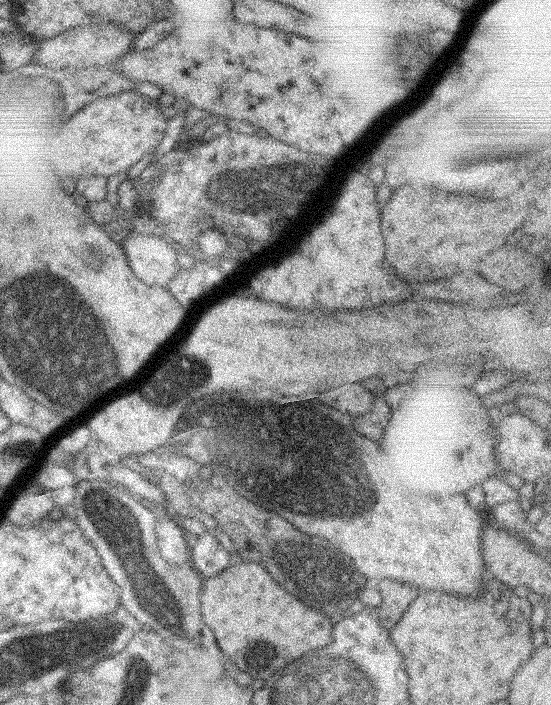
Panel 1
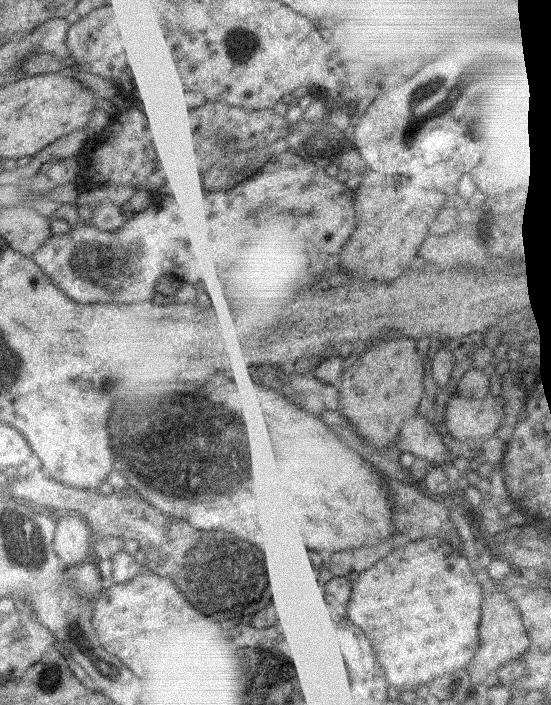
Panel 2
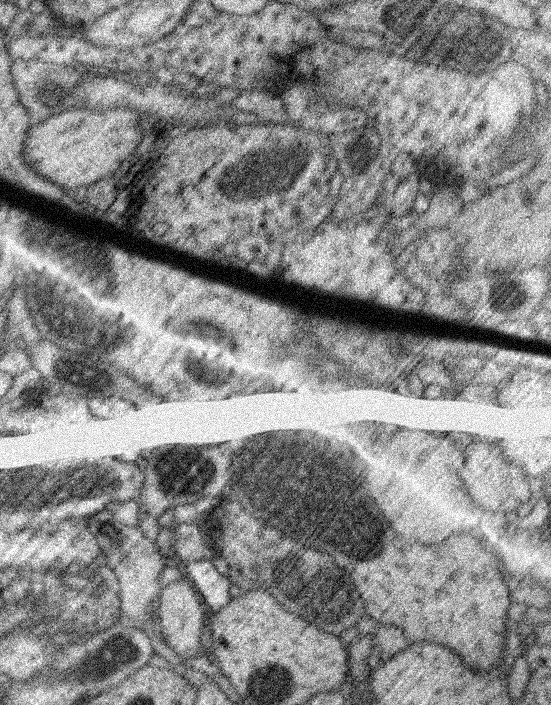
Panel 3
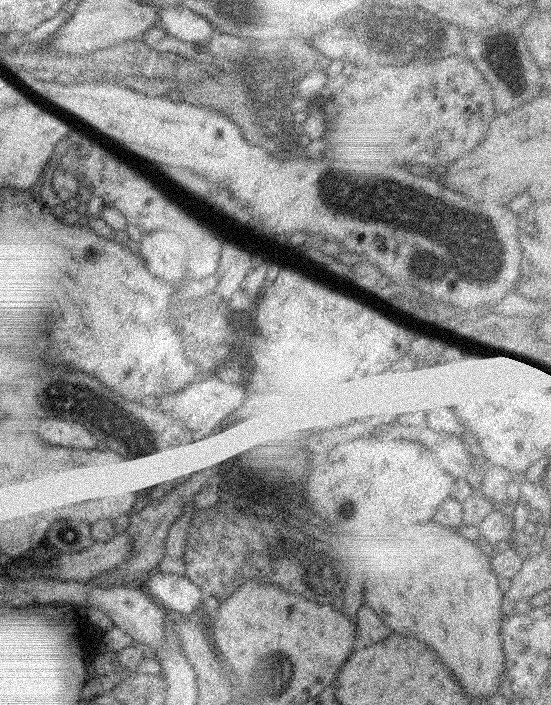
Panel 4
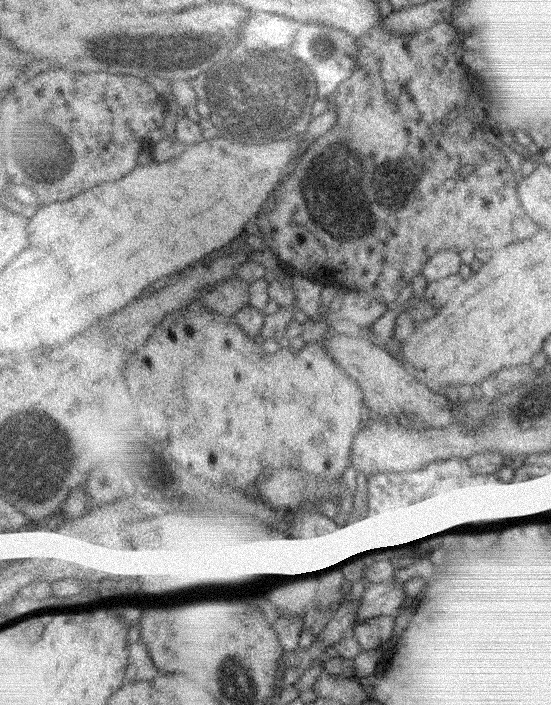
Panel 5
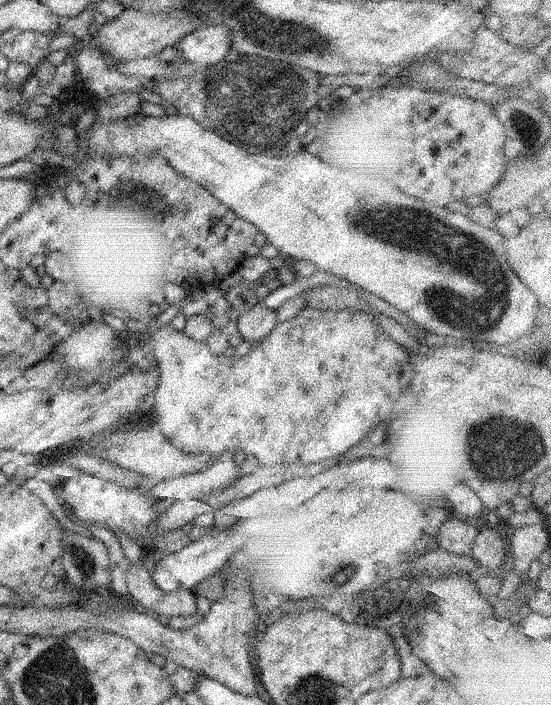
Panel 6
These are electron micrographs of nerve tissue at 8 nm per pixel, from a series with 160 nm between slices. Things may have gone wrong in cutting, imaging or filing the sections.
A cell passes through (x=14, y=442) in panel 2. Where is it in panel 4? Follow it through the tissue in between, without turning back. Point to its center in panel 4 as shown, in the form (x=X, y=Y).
(x=61, y=434)

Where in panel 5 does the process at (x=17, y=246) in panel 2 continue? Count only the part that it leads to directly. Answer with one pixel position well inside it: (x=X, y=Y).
(x=211, y=397)

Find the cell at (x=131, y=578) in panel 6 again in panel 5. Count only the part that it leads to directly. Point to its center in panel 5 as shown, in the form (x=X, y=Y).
(x=386, y=599)

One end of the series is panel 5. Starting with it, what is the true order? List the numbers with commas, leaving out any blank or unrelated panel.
5, 6, 4, 3, 1, 2

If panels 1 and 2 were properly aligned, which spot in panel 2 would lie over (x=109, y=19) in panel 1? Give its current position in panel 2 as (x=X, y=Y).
(x=8, y=9)

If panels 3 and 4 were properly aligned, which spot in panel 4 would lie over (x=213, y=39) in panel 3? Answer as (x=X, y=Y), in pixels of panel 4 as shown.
(x=149, y=58)

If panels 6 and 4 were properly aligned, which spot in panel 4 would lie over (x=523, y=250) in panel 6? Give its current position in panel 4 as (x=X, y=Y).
(x=520, y=222)

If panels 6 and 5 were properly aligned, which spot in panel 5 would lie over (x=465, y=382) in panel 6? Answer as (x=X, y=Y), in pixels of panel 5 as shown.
(x=54, y=383)

